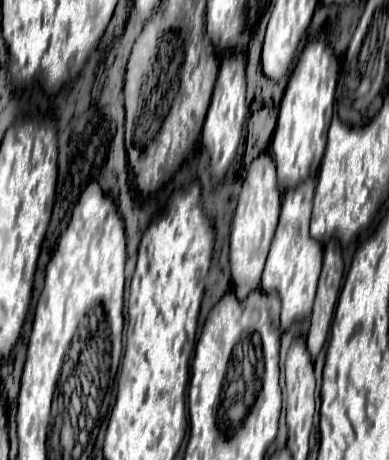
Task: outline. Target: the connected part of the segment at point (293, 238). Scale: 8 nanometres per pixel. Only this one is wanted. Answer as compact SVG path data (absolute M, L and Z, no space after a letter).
M309 179L301 183L297 189L291 189L283 197L281 205L281 217L279 227L267 257L267 265L263 271L261 291L271 293L277 291L281 297L281 317L279 325L281 331L289 331L289 327L295 321L307 319L313 309L315 293L317 293L317 281L321 273L323 263L323 245L309 235L309 219L311 219L311 205L315 193L315 179Z

